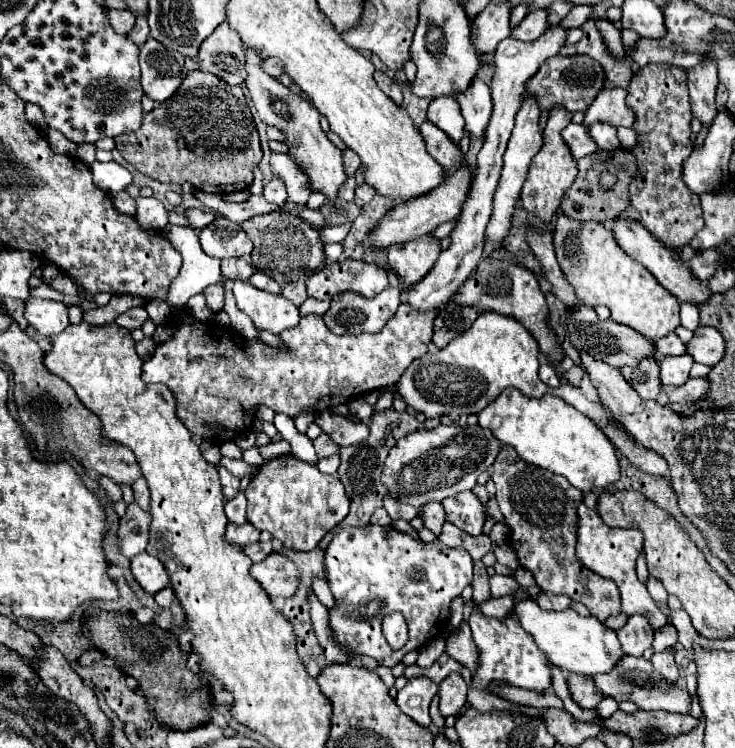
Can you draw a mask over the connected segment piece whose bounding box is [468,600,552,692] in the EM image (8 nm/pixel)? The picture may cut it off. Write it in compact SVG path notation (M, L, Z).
M472 600L470 604L472 604L472 614L470 614L468 624L472 628L476 646L480 648L480 668L476 674L484 682L502 680L502 682L508 682L512 686L520 686L526 690L546 692L552 686L548 658L538 650L538 646L528 636L528 632L524 632L520 624L516 624L516 618L510 614L504 620L492 620L480 612L478 602Z

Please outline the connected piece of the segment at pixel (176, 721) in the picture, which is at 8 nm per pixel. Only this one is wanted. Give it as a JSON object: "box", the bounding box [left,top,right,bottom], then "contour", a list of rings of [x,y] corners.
{"box":[80,612,210,730],"contour":[[[102,612],[90,616],[80,630],[104,656],[112,658],[124,674],[130,674],[138,680],[138,690],[146,698],[148,710],[160,720],[160,724],[168,726],[170,730],[188,730],[210,720],[208,712],[204,710],[204,702],[210,702],[210,694],[202,686],[198,674],[186,668],[186,654],[182,654],[182,650],[178,648],[178,640],[174,634],[154,624],[140,624],[136,618],[122,612]]]}

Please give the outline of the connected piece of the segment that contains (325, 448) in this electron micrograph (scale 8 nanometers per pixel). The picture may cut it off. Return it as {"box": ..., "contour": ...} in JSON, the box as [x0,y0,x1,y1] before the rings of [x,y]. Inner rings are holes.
{"box":[314,432,340,458],"contour":[[[324,432],[314,440],[314,448],[316,448],[318,458],[328,458],[332,454],[338,454],[338,450],[340,450],[340,446],[328,434],[324,434]]]}

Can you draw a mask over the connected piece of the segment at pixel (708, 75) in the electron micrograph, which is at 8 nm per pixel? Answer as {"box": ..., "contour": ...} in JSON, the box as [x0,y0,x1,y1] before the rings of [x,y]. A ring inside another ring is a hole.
{"box":[688,60,718,126],"contour":[[[710,60],[700,64],[700,68],[692,68],[692,72],[688,72],[692,114],[702,122],[702,126],[710,126],[718,114],[714,104],[716,86],[718,86],[716,66]]]}

